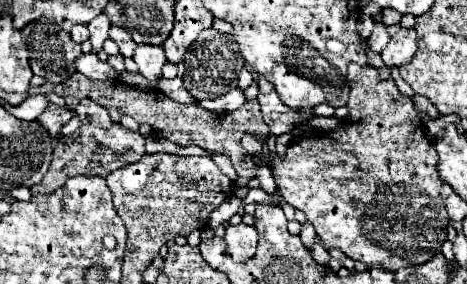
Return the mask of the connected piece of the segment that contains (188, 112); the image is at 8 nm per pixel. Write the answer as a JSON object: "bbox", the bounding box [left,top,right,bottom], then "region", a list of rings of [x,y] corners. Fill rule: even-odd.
{"bbox":[47,74,269,178],"region":[[[73,74],[69,80],[61,82],[61,84],[47,84],[51,88],[51,92],[59,94],[61,98],[65,98],[67,106],[73,110],[83,98],[93,98],[95,102],[99,102],[109,112],[112,120],[119,122],[119,118],[123,114],[133,116],[139,124],[145,122],[153,128],[153,132],[159,138],[171,140],[177,146],[199,146],[207,152],[213,154],[225,154],[231,158],[233,168],[237,172],[237,176],[243,178],[255,178],[257,176],[257,168],[255,168],[255,158],[249,156],[243,146],[241,146],[241,138],[243,134],[251,134],[251,136],[259,136],[263,140],[267,140],[269,136],[269,126],[263,122],[261,110],[259,110],[259,102],[257,100],[245,100],[245,104],[235,110],[235,112],[227,112],[227,114],[215,114],[205,110],[199,102],[191,102],[191,104],[179,104],[175,100],[171,100],[169,96],[165,96],[161,92],[161,100],[155,100],[153,96],[149,96],[149,92],[133,90],[127,84],[121,84],[119,80],[111,82],[95,82],[89,80],[83,74]]]}

